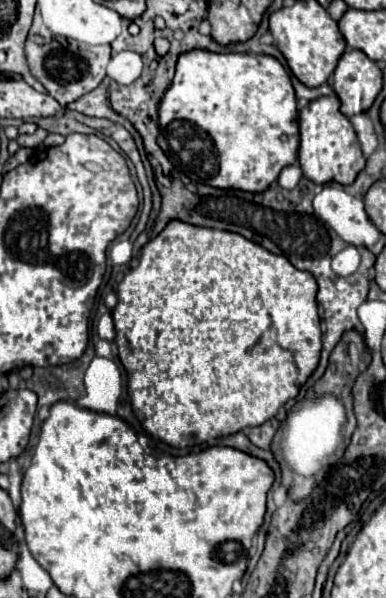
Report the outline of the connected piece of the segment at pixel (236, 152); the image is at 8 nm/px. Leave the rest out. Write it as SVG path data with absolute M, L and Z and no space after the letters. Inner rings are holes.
M193 49L181 55L173 83L159 105L157 143L171 163L195 183L247 193L261 193L269 189L269 185L277 181L281 169L297 161L297 97L289 73L271 55L211 53L203 49ZM281 135L287 135L287 141L281 141Z

